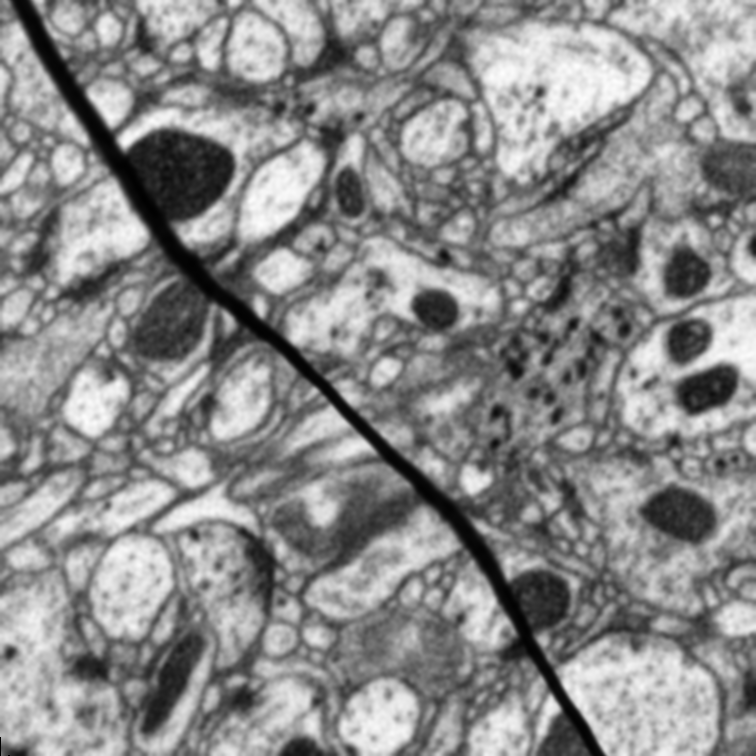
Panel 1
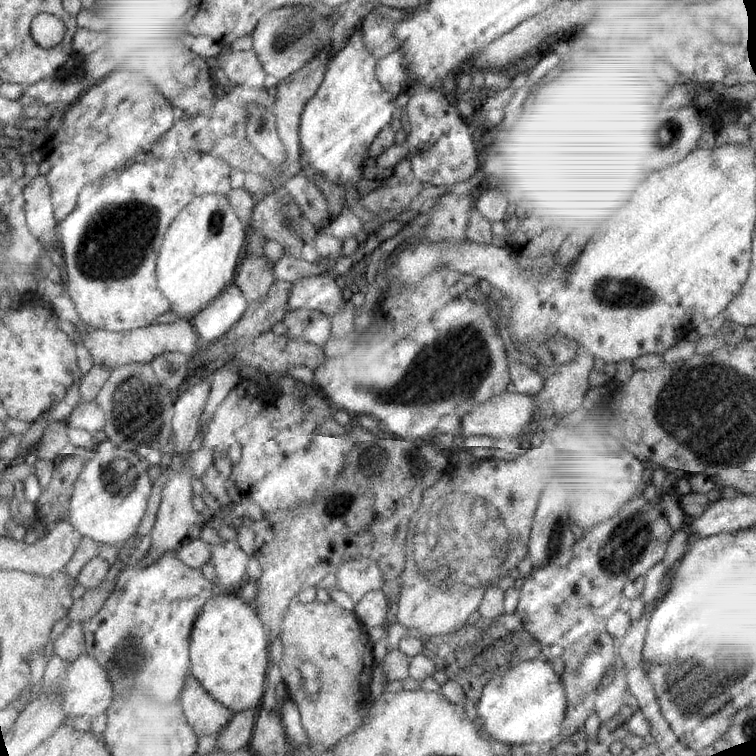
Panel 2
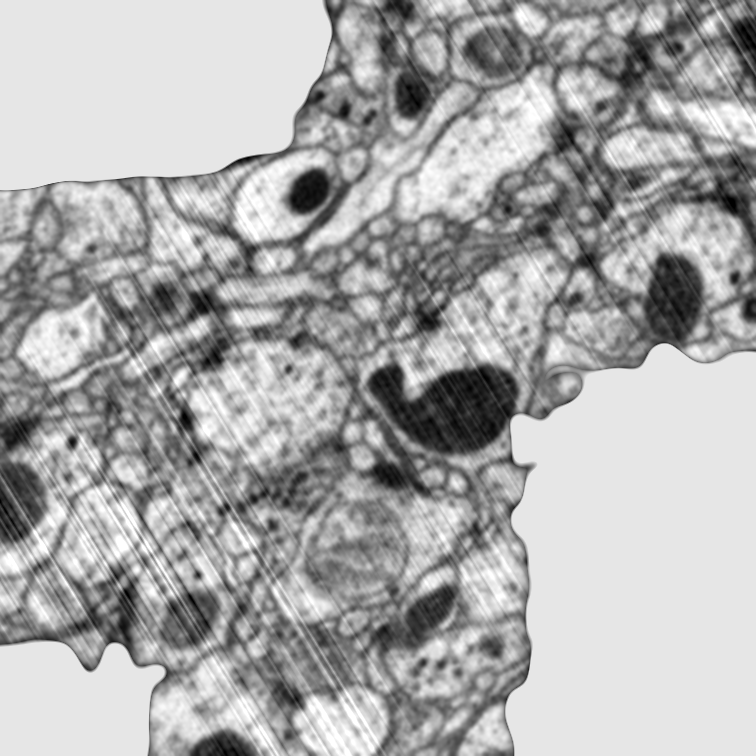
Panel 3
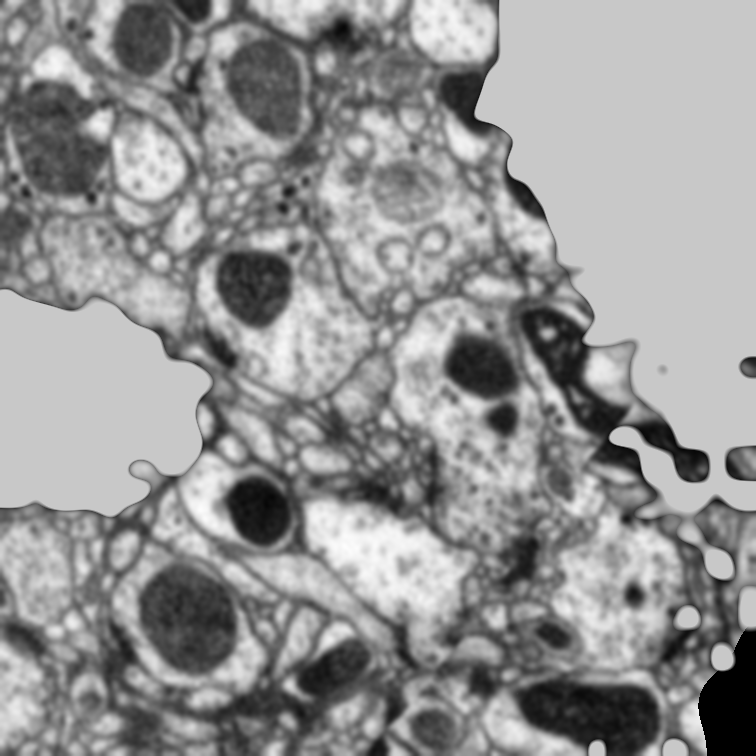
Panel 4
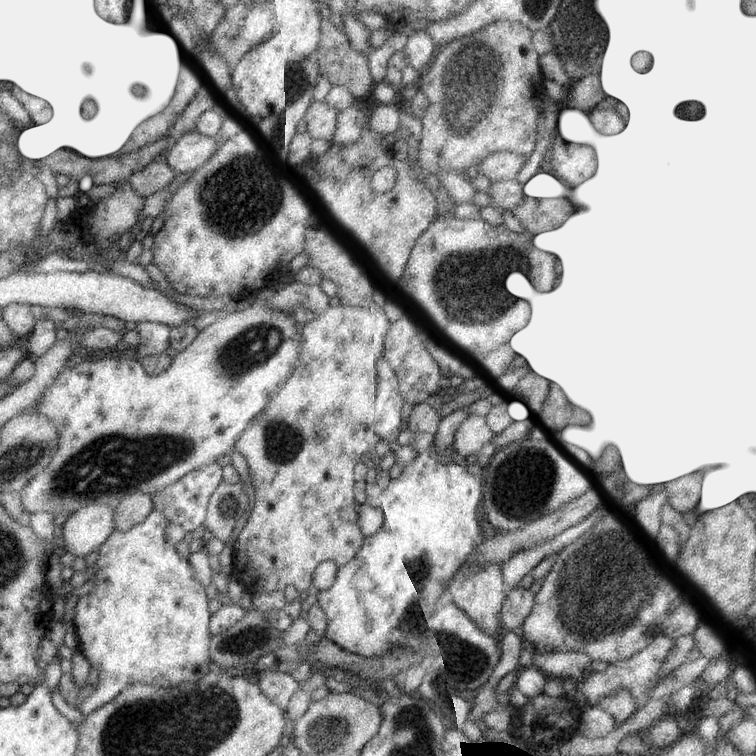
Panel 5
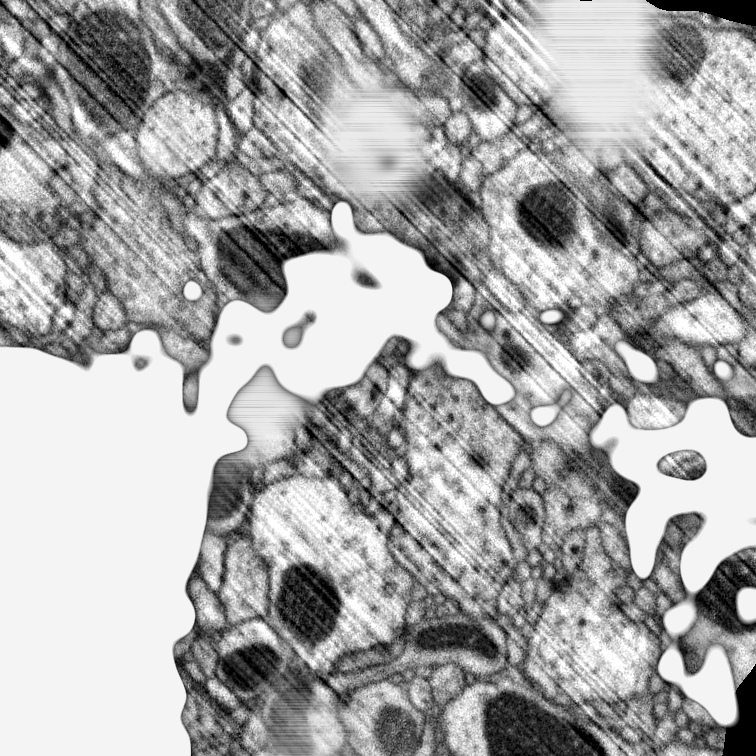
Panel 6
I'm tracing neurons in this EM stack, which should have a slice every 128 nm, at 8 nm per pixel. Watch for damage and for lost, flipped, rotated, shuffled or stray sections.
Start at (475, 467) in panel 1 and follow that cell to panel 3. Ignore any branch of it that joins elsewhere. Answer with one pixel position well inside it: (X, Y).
(511, 482)

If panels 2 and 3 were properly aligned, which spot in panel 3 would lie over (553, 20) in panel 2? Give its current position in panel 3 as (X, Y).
(718, 154)

